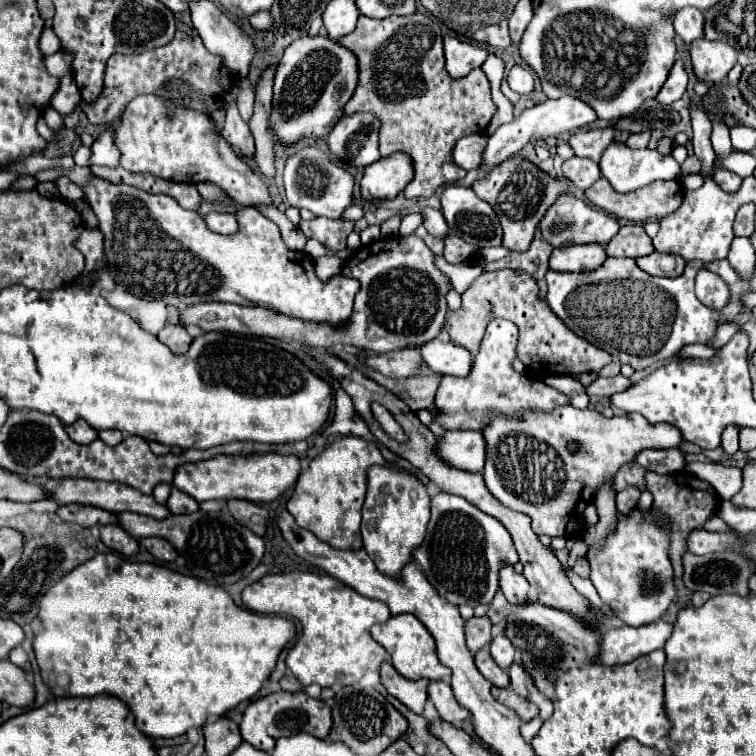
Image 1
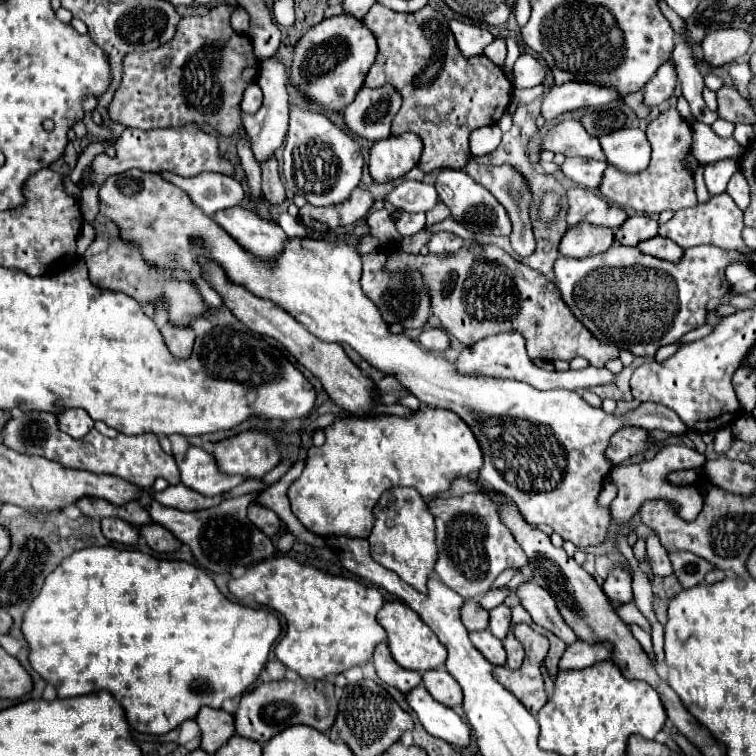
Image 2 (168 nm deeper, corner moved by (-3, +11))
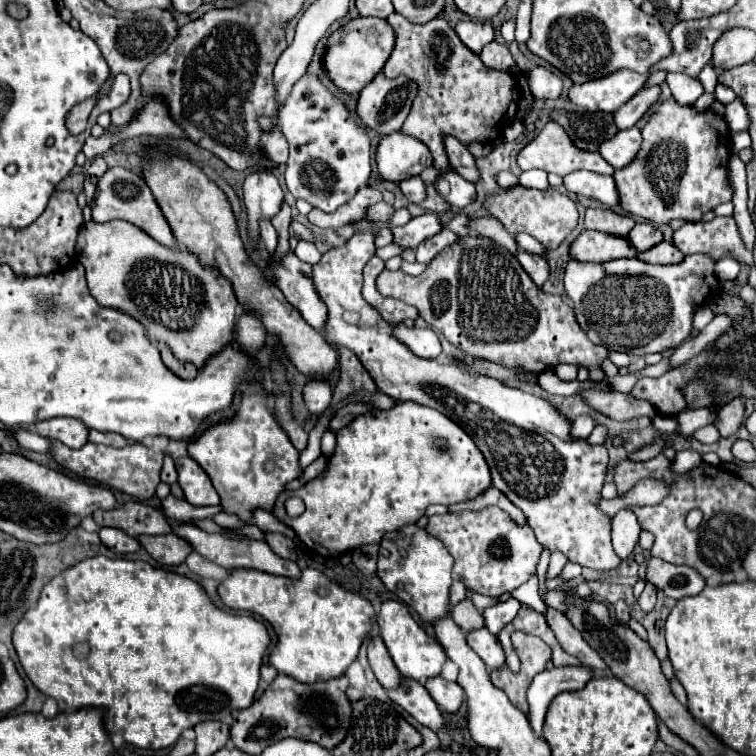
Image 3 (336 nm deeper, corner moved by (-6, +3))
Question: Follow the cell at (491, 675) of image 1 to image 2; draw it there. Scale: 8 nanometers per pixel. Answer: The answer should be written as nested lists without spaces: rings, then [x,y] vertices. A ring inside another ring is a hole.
[[[481,630],[481,632],[471,632],[471,642],[475,644],[475,648],[493,664],[493,666],[503,666],[505,664],[505,650],[503,644],[491,636],[489,630]]]

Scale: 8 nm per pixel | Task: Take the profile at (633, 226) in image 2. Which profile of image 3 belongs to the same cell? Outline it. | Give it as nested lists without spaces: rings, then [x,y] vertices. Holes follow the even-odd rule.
[[[636,224],[630,230],[628,240],[638,248],[638,252],[642,252],[642,250],[650,250],[652,246],[660,244],[664,238],[662,238],[662,232],[654,224]]]

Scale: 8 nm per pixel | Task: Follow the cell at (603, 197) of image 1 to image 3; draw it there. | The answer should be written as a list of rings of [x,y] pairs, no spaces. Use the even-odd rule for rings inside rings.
[[[674,98],[664,100],[642,128],[638,156],[626,168],[614,172],[622,210],[652,220],[654,224],[668,224],[676,218],[686,222],[702,220],[708,210],[732,200],[734,190],[728,178],[730,144],[730,128],[724,116],[712,110],[700,112],[694,106],[680,106]],[[652,154],[658,156],[656,164],[650,164]],[[656,182],[670,182],[670,200],[660,196]]]

